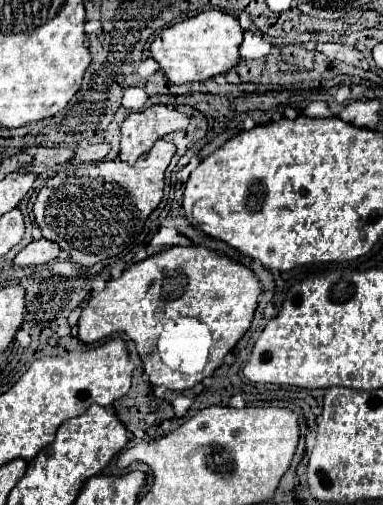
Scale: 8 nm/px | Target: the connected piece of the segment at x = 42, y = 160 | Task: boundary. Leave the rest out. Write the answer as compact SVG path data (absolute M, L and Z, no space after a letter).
M39 146L33 162L29 166L23 166L19 172L33 172L39 176L47 168L61 164L61 162L67 162L71 156L73 156L73 152L67 148L43 148L43 146Z

